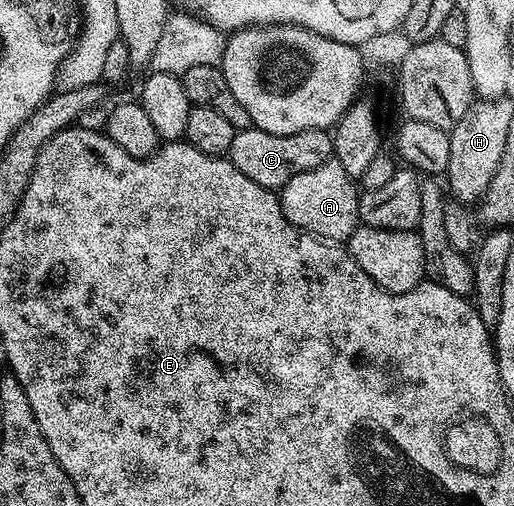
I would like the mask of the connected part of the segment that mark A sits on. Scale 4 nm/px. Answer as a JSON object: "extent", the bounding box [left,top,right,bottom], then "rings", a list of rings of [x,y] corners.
{"extent":[278,156,360,243],"rings":[[[335,156],[318,164],[318,168],[310,168],[310,172],[298,172],[298,176],[294,176],[294,180],[290,180],[279,190],[278,197],[282,212],[290,224],[294,224],[297,230],[305,234],[312,234],[315,238],[326,242],[347,243],[348,238],[356,231],[360,222],[360,194],[357,183],[350,176],[346,176],[346,168],[342,168],[342,164],[338,164]]]}

